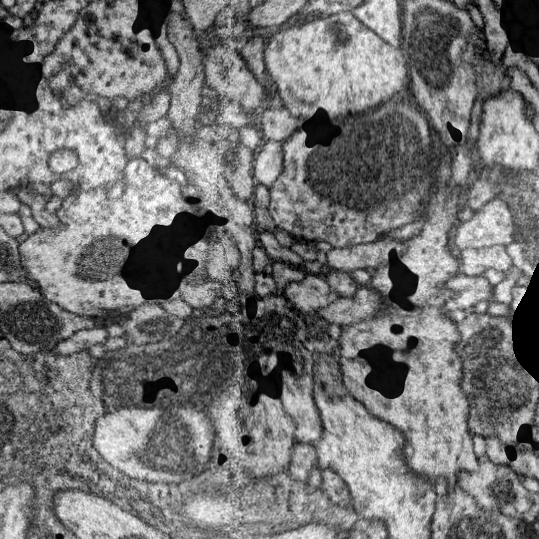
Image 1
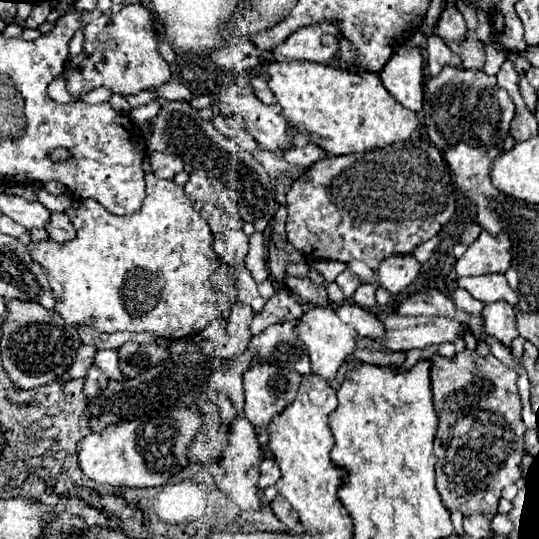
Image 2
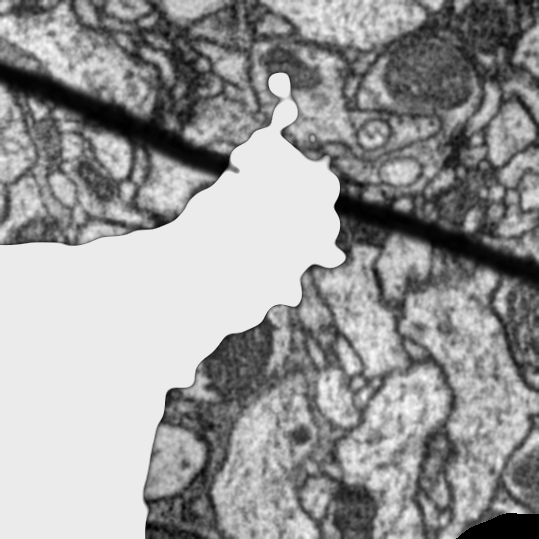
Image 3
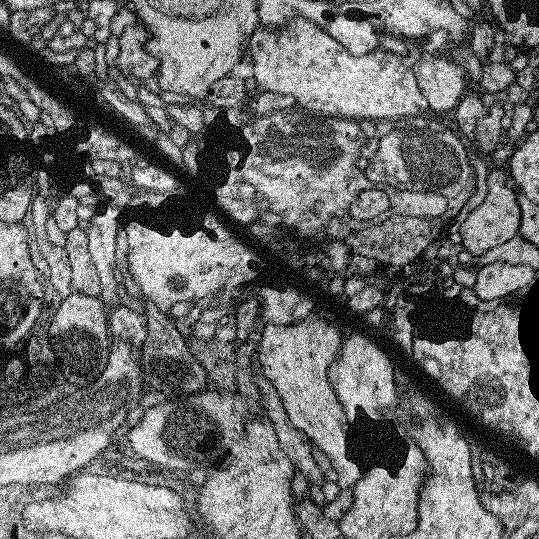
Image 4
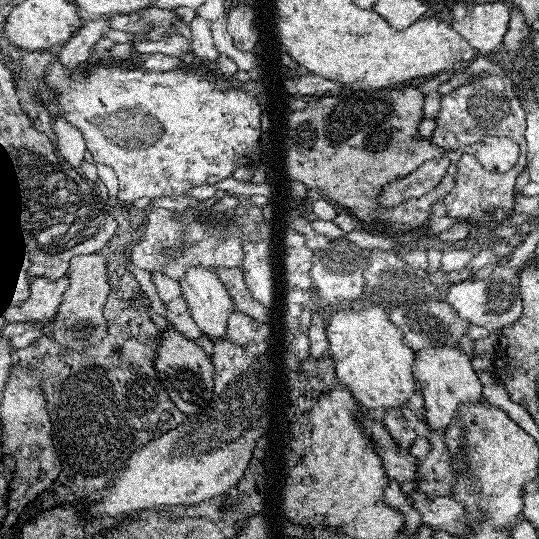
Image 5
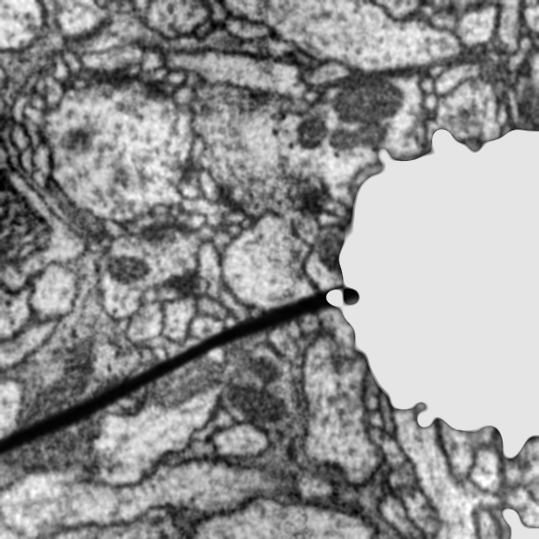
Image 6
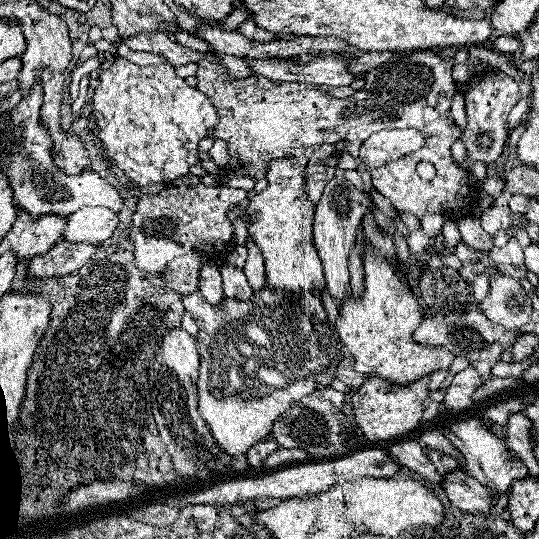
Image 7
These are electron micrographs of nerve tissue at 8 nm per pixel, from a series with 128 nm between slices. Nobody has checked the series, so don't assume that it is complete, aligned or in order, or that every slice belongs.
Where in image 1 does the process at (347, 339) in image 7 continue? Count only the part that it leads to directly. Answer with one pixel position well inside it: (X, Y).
(369, 454)

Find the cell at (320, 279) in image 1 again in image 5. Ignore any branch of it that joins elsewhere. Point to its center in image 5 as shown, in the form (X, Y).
(446, 376)

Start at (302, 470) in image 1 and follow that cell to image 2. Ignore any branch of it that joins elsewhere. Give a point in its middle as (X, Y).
(270, 473)

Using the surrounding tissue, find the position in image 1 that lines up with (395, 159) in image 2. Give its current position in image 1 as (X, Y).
(385, 111)

